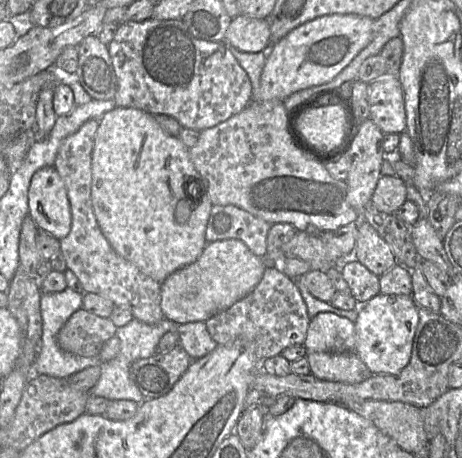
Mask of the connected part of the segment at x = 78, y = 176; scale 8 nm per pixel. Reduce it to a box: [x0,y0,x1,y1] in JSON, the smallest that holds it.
[54,119,164,325]

